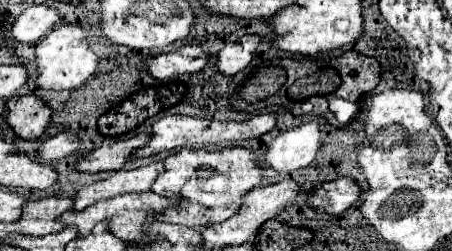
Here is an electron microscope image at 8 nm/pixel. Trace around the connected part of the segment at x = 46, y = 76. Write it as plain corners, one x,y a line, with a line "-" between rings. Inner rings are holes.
60,25
58,29
50,31
40,43
36,45
34,61
36,61
36,87
44,91
64,91
74,89
84,83
88,77
96,73
98,57
88,47
88,29
80,25

